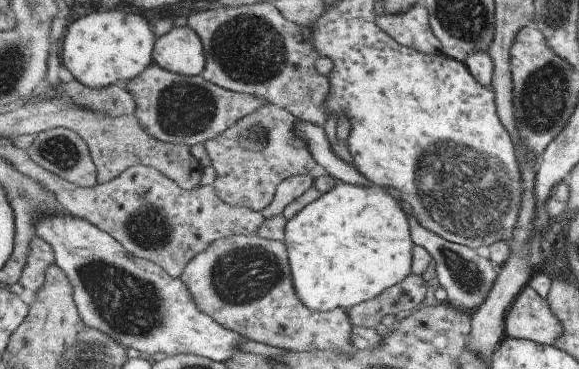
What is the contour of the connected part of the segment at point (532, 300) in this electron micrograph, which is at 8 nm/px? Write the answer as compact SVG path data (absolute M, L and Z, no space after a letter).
M526 284L507 313L507 337L553 345L563 334L561 320L552 311L547 298L542 299Z

